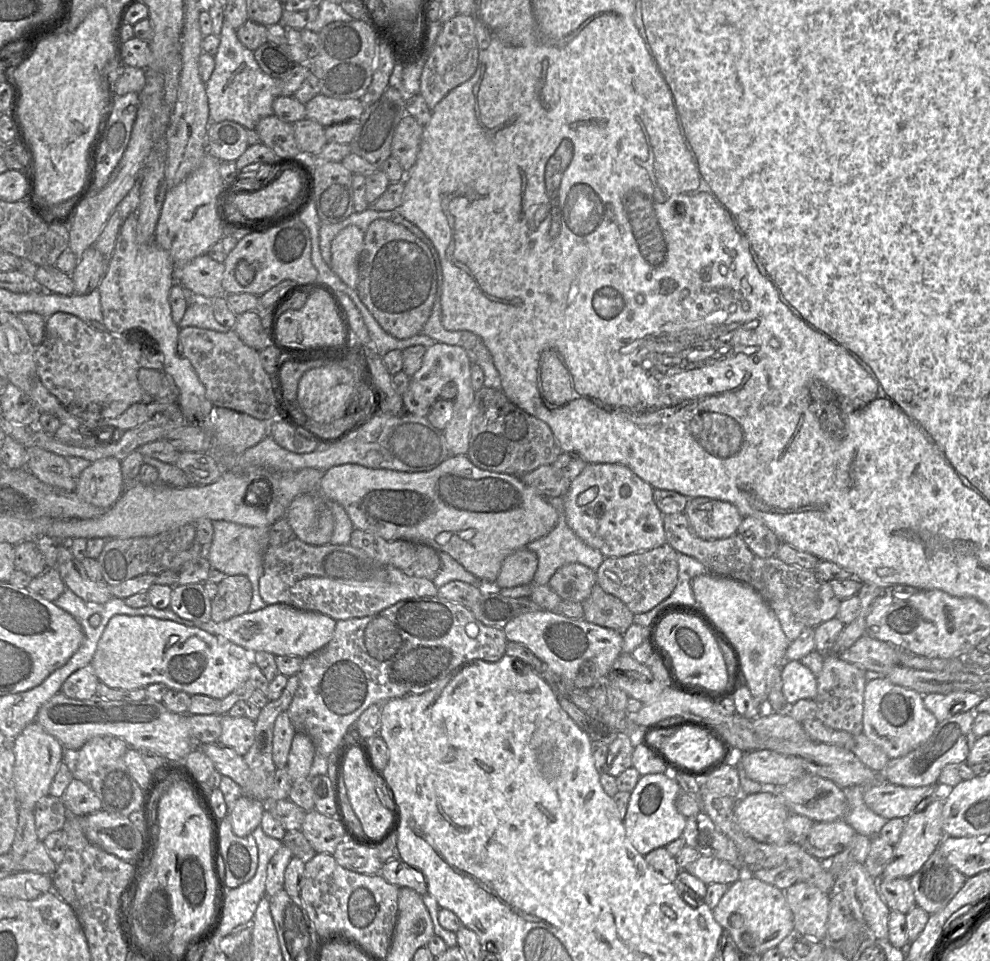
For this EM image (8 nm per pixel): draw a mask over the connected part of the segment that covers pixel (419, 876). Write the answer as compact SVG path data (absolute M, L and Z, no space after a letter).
M389 860L379 873L387 882L397 887L409 887L421 896L428 894L426 879L421 871L401 860Z

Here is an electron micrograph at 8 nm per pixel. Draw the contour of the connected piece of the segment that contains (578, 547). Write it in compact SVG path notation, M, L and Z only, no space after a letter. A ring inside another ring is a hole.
M557 496L546 498L557 510L558 521L547 535L529 542L526 546L528 550L535 553L538 560L537 569L533 575L533 585L547 585L550 577L559 567L570 563L585 565L596 572L603 563L605 557L599 550L594 549L583 542L568 526L564 513L563 497Z

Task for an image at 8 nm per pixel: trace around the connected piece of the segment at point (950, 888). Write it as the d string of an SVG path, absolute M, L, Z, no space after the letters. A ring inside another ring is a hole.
M935 850L908 881L914 893L915 905L930 915L948 904L962 888L966 877Z

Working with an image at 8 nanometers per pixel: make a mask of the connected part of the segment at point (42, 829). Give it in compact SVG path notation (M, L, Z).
M45 796L34 808L36 834L39 841L53 832L63 830L68 812L61 800L54 796Z

